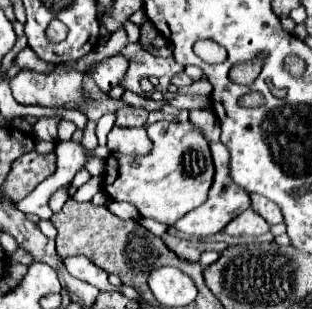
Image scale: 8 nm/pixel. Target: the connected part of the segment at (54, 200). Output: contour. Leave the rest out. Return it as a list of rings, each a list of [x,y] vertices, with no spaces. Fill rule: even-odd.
[[[62,186],[60,190],[56,190],[52,196],[50,196],[50,208],[53,213],[60,212],[60,208],[63,208],[64,202],[68,200],[68,186]]]

